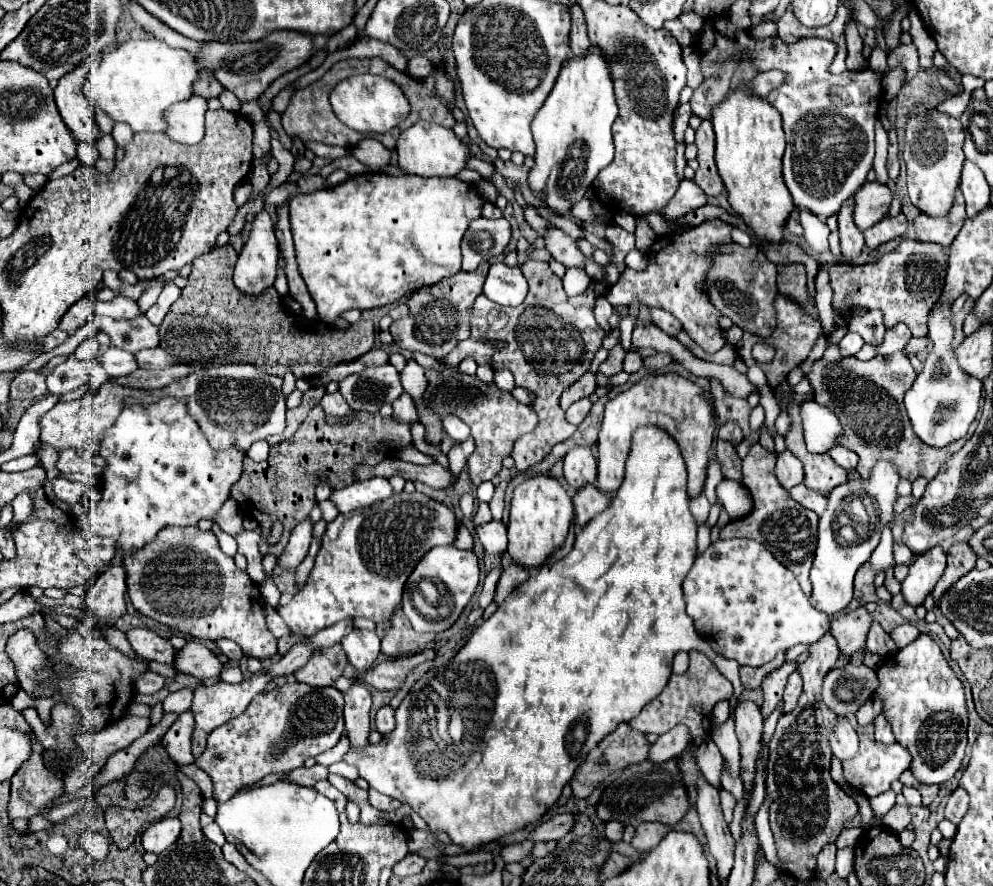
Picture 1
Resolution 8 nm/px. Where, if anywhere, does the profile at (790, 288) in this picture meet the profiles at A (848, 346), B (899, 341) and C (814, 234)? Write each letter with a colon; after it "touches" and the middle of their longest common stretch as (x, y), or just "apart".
A: apart
B: apart
C: apart

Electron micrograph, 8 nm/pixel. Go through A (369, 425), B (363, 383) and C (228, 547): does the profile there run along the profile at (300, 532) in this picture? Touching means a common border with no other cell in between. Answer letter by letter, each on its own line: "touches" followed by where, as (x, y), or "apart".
A: touches (289, 534)
B: apart
C: apart

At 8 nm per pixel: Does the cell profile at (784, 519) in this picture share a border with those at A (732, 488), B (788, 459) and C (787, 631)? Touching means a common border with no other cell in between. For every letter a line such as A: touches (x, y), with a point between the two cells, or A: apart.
A: touches (751, 500)
B: touches (776, 476)
C: touches (774, 557)

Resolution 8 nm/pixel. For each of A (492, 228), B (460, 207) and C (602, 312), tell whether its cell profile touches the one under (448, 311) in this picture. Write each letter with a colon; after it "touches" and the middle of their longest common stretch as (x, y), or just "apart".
A: touches (477, 267)
B: touches (434, 283)
C: apart

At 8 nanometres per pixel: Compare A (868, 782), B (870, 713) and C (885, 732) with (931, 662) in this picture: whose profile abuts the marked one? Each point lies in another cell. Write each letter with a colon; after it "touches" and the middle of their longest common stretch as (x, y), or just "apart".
A: touches (907, 750)
B: touches (880, 701)
C: touches (890, 725)

